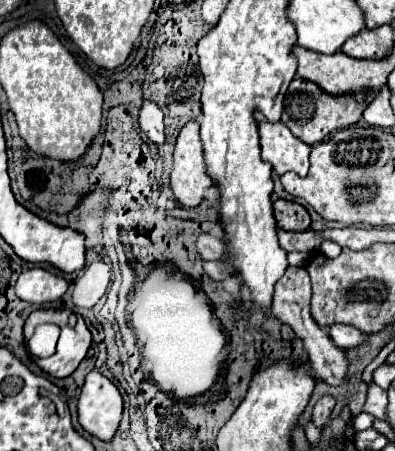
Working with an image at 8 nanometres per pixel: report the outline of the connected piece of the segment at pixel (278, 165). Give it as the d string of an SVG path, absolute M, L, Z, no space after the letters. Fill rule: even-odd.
M255 113L259 121L259 137L261 137L261 159L273 165L273 171L283 175L293 171L301 177L307 175L309 169L309 151L311 147L305 145L301 139L293 137L293 133L281 123L269 123Z

